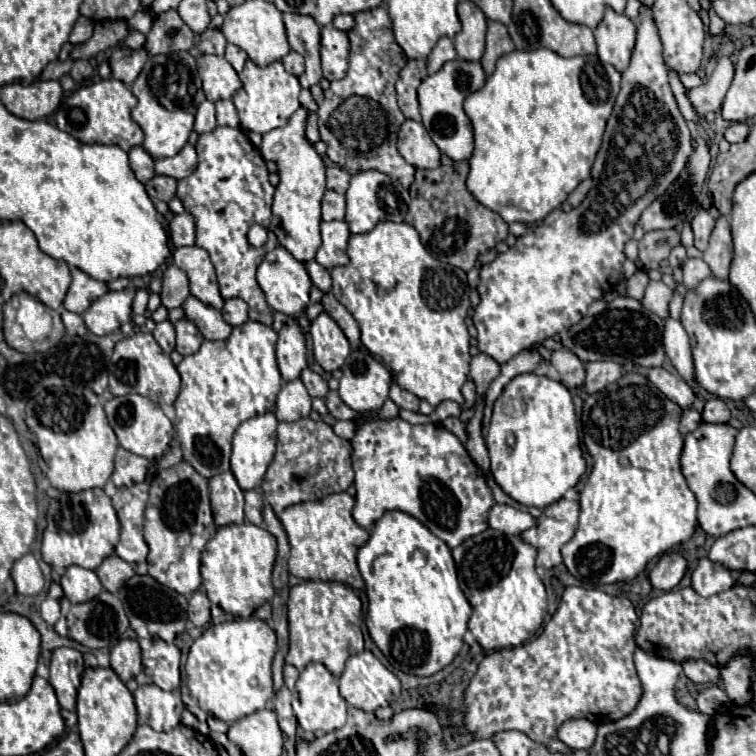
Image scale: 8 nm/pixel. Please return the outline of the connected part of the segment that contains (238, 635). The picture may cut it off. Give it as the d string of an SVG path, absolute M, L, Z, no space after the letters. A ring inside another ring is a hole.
M256 618L248 620L232 620L222 622L218 626L210 626L202 632L200 638L194 640L188 662L185 664L187 678L181 682L181 697L188 709L198 705L206 714L224 720L236 722L242 716L248 716L256 710L266 708L272 698L272 658L276 654L276 634L274 630ZM187 695L192 702L187 702Z

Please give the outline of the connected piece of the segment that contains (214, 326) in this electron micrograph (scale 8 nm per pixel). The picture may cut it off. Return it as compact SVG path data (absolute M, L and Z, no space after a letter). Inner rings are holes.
M190 296L184 302L184 310L186 310L186 318L198 326L200 334L206 340L226 340L230 336L232 326L222 318L220 310L200 302L194 296Z

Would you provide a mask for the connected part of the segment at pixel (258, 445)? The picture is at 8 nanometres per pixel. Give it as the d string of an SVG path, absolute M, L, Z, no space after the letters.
M262 414L262 416L254 416L246 422L242 422L236 432L234 432L234 440L232 440L232 472L234 478L238 480L238 486L242 490L254 490L262 486L264 474L268 464L274 458L274 448L276 448L276 426L278 420L274 414Z

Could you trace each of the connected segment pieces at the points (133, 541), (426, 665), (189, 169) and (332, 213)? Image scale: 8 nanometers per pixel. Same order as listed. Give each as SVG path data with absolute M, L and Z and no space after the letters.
M148 482L134 484L130 488L118 488L116 494L112 496L114 510L122 524L116 554L130 564L144 562L148 556L148 544L142 534L142 526L146 520L144 518L146 502L148 502Z
M386 512L372 528L370 540L358 552L358 568L366 582L368 610L365 624L374 644L382 650L392 668L414 676L432 676L446 668L464 644L470 604L458 586L458 571L446 542L436 538L422 522L406 512Z
M186 144L176 156L172 158L158 158L156 160L156 174L172 176L176 180L190 176L196 170L196 150L192 144Z
M328 190L322 200L322 218L324 220L344 220L346 212L346 200L342 194Z

